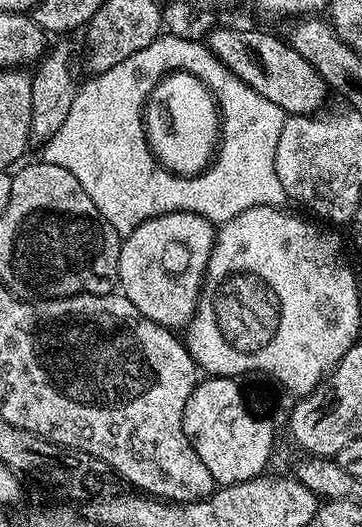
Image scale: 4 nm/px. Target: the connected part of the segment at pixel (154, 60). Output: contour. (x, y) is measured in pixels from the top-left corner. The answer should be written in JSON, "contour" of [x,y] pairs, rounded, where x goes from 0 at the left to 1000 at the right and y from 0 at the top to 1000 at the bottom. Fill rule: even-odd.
{"contour":[[[442,65],[428,78],[414,80],[395,95],[356,104],[323,125],[254,142],[210,173],[202,186],[202,203],[180,224],[169,247],[146,254],[141,266],[116,275],[116,302],[135,311],[155,311],[185,319],[213,345],[257,376],[268,398],[323,436],[334,452],[367,444],[390,421],[401,421],[425,410],[442,410],[459,402],[530,402],[555,406],[597,429],[627,425],[655,406],[688,398],[699,391],[762,391],[785,385],[782,355],[765,338],[762,285],[768,264],[776,258],[776,243],[785,239],[793,216],[760,213],[760,197],[743,192],[699,163],[688,163],[666,152],[655,140],[644,140],[583,101],[569,82],[522,72],[494,72],[470,65]],[[478,137],[519,137],[539,142],[555,157],[572,161],[575,173],[591,182],[602,199],[602,214],[610,222],[610,264],[599,275],[599,294],[588,309],[550,332],[503,334],[470,321],[453,319],[431,302],[406,269],[406,254],[390,247],[390,222],[398,205],[414,186],[414,175],[434,163],[439,152]]]}

